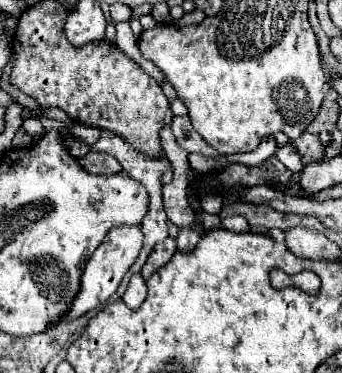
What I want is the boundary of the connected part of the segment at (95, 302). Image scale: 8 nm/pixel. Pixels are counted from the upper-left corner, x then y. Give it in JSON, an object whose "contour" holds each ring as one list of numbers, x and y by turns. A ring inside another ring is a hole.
{"contour":[[133,226,133,228,113,228,103,244,93,252,93,256,87,260,85,268,83,268,83,276,81,276,81,286,79,292,73,298,71,308,61,316,61,322,67,320,75,320,81,314,99,308,107,298,111,298,117,290,117,286,121,284,123,276,129,272,129,268,135,264,139,252,141,252,141,242,143,242,143,234,141,234,141,226]]}

